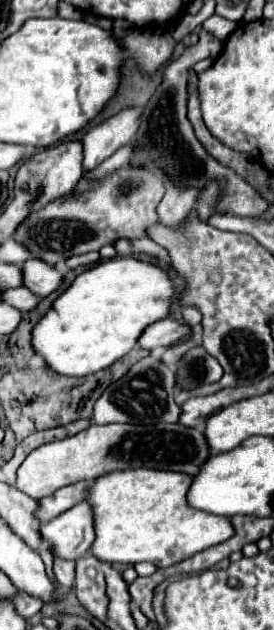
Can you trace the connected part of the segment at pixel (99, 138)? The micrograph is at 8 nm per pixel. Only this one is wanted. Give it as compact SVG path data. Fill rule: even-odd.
M130 108L90 128L82 138L84 144L82 168L94 170L98 164L110 158L118 148L130 144L138 124L140 124L140 108Z

